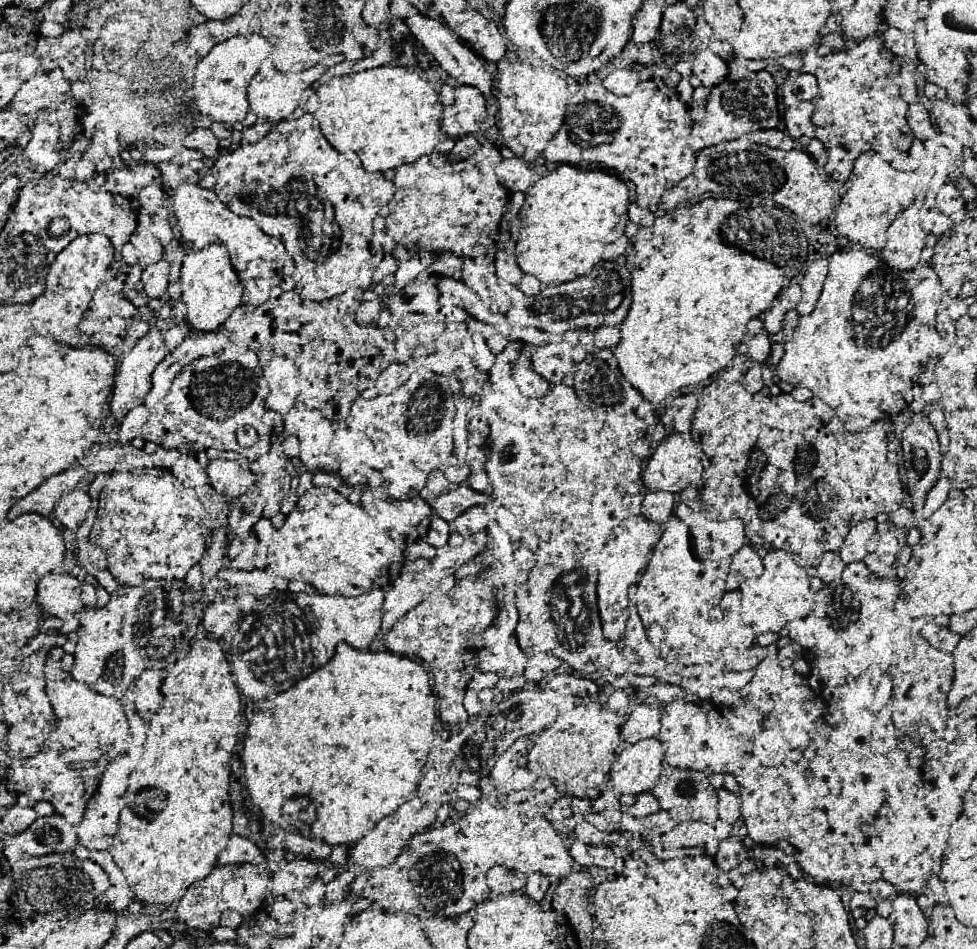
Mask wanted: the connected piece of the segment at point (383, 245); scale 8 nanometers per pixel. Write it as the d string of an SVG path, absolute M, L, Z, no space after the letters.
M382 231L382 233L374 233L372 245L374 245L374 253L386 255L386 257L392 255L392 245L394 245L394 241L392 241L384 231Z

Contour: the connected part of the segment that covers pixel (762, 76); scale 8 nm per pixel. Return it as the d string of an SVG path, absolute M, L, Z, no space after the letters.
M700 21L696 25L696 37L700 39L702 45L706 45L712 53L716 53L722 61L726 61L726 79L718 79L714 87L708 87L706 95L706 115L702 121L692 123L690 129L690 147L694 153L702 151L706 145L714 145L720 141L730 141L730 139L742 139L748 131L756 129L768 129L778 125L778 97L776 97L776 87L772 77L766 71L752 73L736 63L736 53L730 43L724 43L712 35L712 31Z

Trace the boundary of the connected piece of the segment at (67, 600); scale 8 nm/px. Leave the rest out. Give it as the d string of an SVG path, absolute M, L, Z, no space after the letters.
M46 573L38 581L36 597L44 613L64 623L80 605L80 581L68 573Z

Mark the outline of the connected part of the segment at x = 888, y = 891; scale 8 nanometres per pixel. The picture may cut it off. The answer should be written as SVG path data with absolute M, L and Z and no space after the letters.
M876 881L874 885L872 885L872 897L876 899L876 901L882 901L882 899L894 899L896 897L896 889L888 883L888 881Z

